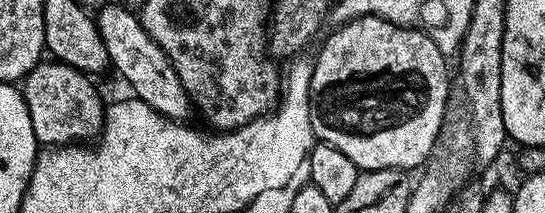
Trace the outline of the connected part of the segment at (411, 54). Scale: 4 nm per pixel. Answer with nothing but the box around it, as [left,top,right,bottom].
[310,17,450,171]

